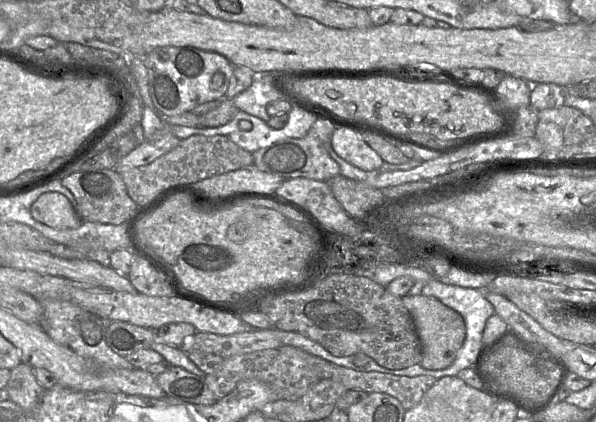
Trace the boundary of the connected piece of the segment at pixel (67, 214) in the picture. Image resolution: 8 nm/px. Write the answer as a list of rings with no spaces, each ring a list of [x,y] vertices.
[[[50,192],[41,195],[31,207],[32,217],[55,229],[76,229],[83,222],[67,197]]]

